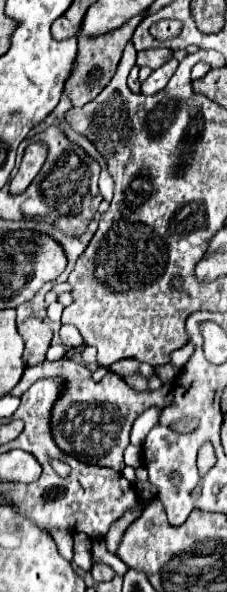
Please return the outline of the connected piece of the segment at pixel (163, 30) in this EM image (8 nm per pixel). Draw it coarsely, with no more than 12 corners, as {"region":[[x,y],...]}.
{"region":[[161,20],[151,28],[157,40],[175,38],[181,32],[179,20]]}

